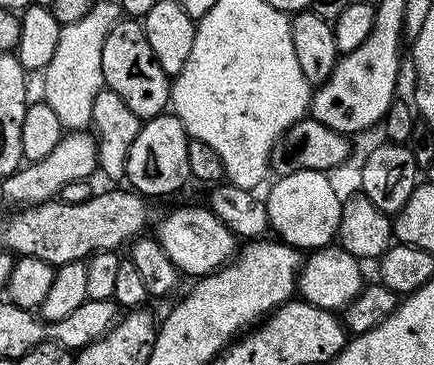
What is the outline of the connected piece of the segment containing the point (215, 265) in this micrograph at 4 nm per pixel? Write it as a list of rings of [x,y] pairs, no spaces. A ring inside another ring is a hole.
[[[182,205],[175,213],[170,213],[158,225],[156,236],[160,247],[164,251],[164,255],[168,255],[168,259],[178,269],[179,274],[190,276],[190,279],[206,277],[210,273],[214,273],[217,269],[229,262],[239,248],[239,238],[224,223],[220,223],[220,219],[216,219],[216,215],[208,207],[194,207],[192,205]]]

